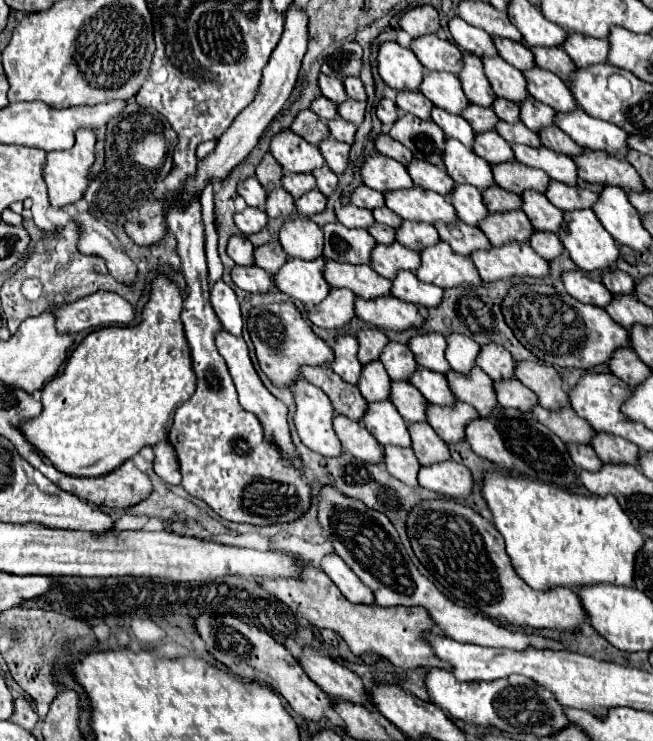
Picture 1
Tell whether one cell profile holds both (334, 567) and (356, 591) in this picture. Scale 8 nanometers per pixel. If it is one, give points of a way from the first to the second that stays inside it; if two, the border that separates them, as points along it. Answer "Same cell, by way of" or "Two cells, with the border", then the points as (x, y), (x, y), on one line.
Same cell, by way of (350, 579)

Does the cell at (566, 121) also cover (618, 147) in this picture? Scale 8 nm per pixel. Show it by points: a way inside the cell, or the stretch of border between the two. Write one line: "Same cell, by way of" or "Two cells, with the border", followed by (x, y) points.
Same cell, by way of (593, 125), (610, 135)

